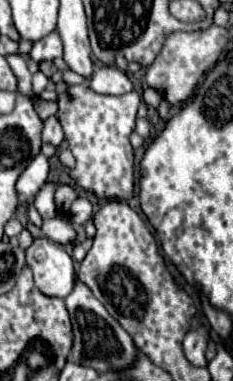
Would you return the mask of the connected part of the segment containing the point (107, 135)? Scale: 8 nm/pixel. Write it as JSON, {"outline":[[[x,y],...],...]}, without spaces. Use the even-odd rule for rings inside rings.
{"outline":[[[87,83],[71,85],[65,93],[59,95],[59,123],[65,131],[65,141],[77,159],[77,167],[71,171],[75,183],[83,189],[93,191],[99,197],[107,199],[129,199],[133,195],[133,147],[129,143],[129,135],[135,127],[137,109],[141,105],[141,95],[137,91],[129,91],[125,95],[99,95]]]}

